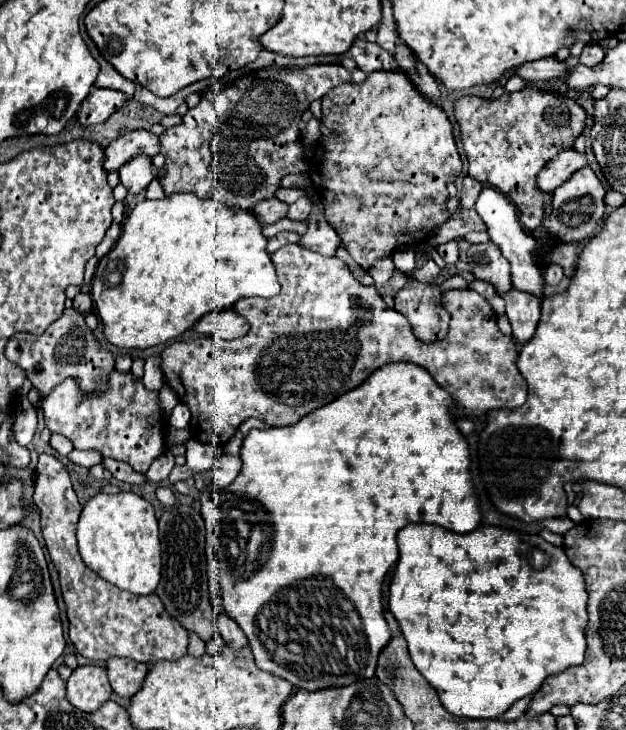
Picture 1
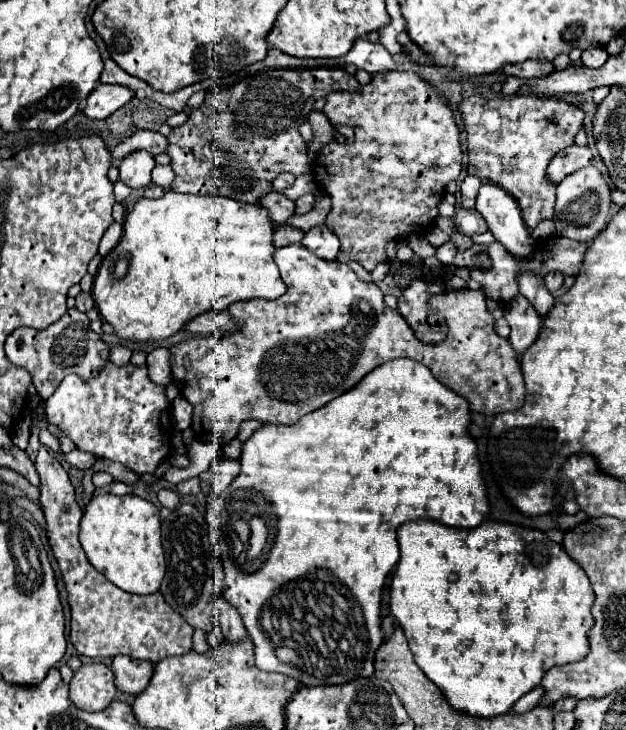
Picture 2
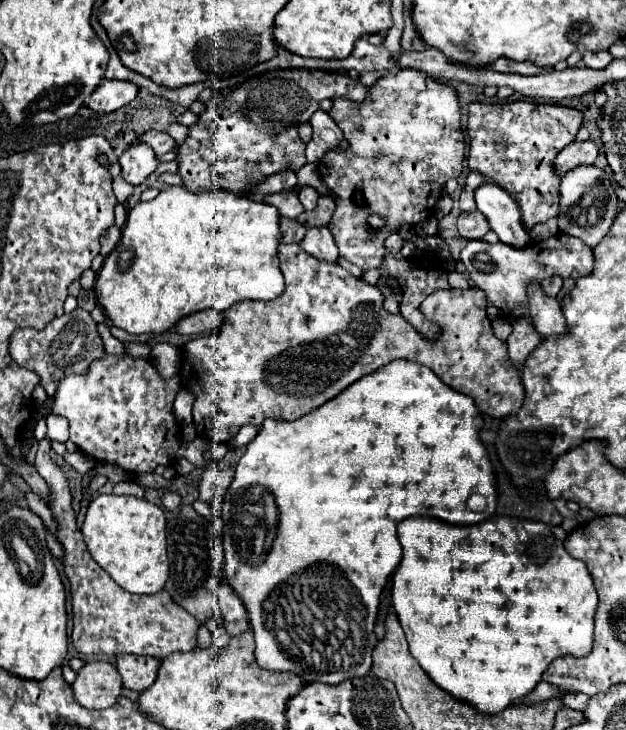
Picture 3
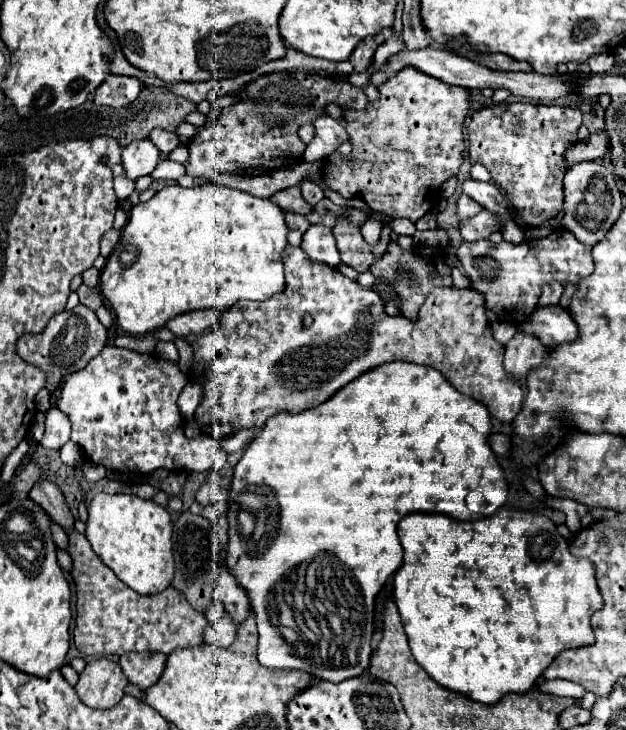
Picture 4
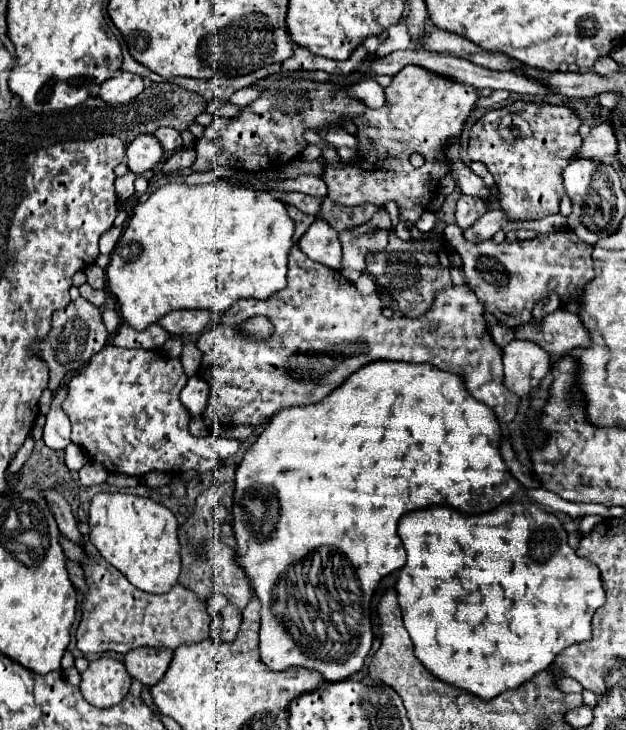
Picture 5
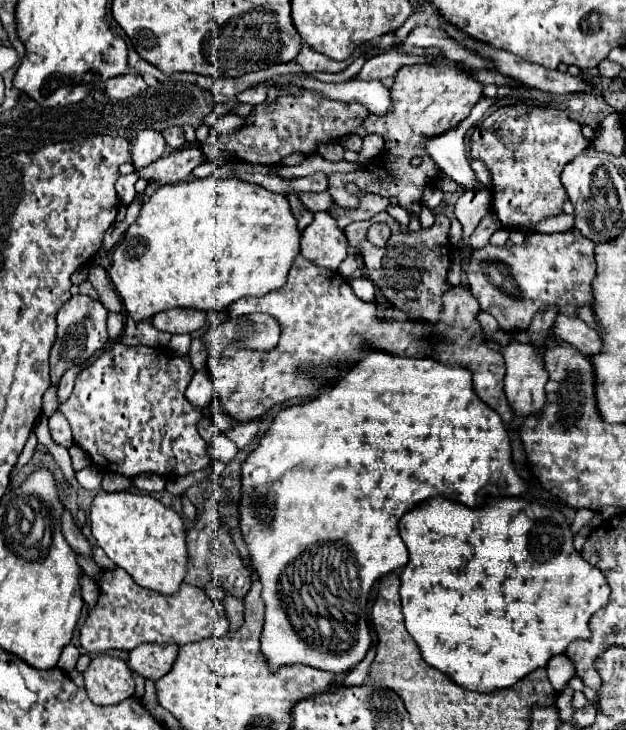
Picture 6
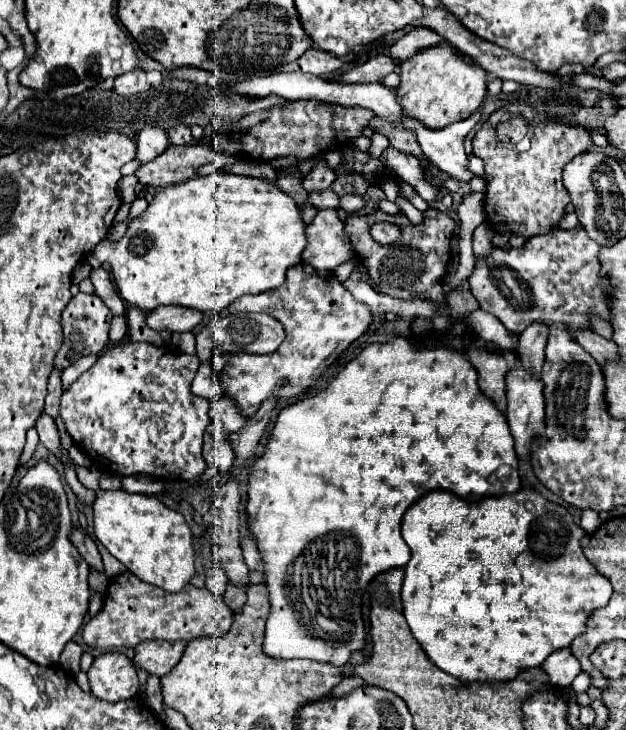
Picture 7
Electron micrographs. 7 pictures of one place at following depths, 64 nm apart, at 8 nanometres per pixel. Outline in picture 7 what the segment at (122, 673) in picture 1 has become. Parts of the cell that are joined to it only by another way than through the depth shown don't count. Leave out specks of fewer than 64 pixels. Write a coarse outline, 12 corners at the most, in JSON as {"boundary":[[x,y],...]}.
{"boundary":[[142,642],[132,662],[164,676],[178,664],[186,642]]}

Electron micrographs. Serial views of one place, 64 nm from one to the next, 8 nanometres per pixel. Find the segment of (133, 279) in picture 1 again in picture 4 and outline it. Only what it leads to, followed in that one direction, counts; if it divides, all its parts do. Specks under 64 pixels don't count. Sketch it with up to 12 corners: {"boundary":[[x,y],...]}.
{"boundary":[[204,182],[132,208],[100,274],[128,334],[284,290],[268,198]]}

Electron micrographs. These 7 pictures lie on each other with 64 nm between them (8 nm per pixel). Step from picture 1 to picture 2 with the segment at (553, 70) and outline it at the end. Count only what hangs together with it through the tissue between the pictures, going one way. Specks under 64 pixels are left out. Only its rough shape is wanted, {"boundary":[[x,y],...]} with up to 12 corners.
{"boundary":[[548,60],[508,64],[504,74],[526,80],[548,76],[556,68]]}

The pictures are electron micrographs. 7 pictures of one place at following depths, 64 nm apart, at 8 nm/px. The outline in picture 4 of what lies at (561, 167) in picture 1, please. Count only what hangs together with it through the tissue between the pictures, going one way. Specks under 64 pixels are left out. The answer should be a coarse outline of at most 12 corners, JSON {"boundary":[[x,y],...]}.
{"boundary":[[606,132],[590,134],[564,154],[566,168],[608,154]]}

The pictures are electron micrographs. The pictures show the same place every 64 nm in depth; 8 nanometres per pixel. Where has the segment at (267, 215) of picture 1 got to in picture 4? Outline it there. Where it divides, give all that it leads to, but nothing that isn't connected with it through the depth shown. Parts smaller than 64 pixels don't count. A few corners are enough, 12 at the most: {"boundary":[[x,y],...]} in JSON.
{"boundary":[[290,186],[270,198],[284,212],[308,214],[312,206],[300,196],[300,186]]}

